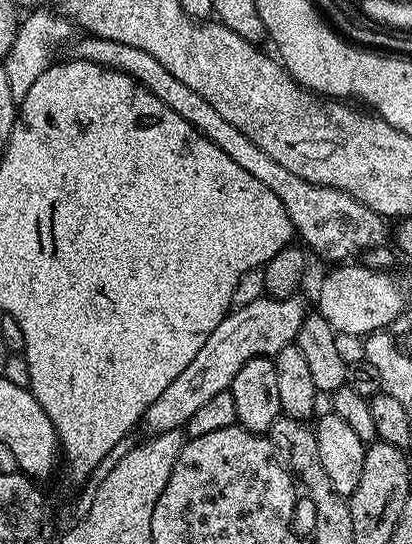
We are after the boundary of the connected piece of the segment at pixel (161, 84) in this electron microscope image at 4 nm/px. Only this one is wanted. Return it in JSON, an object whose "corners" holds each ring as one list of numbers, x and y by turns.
{"corners":[[94,36,82,37,76,37,73,42,74,57,78,61,97,64,103,71,121,72,137,80,146,90,153,92,153,96,157,96,161,104,173,108,173,112,177,112,181,120,185,120,199,134,205,135,213,144,217,144,217,148,221,148,221,152,225,152,225,156,229,156,233,164,241,164,241,168,245,168,249,176,257,176,257,180,261,180,261,184,269,188,269,192,277,196,277,200,281,200,294,231,298,237,299,234,303,237,302,245,312,255,320,254,321,257,328,258,331,264,343,264,354,259,351,258,354,254,366,255,368,250,384,245,388,241,388,223,380,214,373,212,373,208,361,204,361,200,353,200,353,196,337,188,318,186,309,180,301,180,301,176,289,172,289,168,281,168,281,164,277,164,273,156,261,152,261,148,257,148,257,144,253,144,253,140,249,140,249,136,245,136,241,128,233,128,229,120,223,119,207,101,201,100,201,96,193,92,193,88,181,84,181,80,177,80,177,76,173,76,173,72,169,72,165,64,149,56,149,52,144,52,141,48,132,48,130,44,120,44,118,40,105,40]]}

